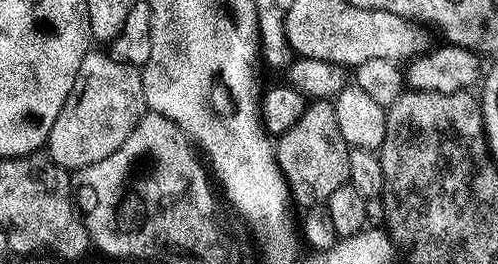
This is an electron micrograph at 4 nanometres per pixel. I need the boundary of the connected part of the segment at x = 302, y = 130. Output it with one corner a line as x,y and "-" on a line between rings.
311,100
304,115
276,141
278,166
290,188
293,204
301,207
325,205
332,191
350,180
350,151
350,146
344,143
344,135
340,135
333,100

